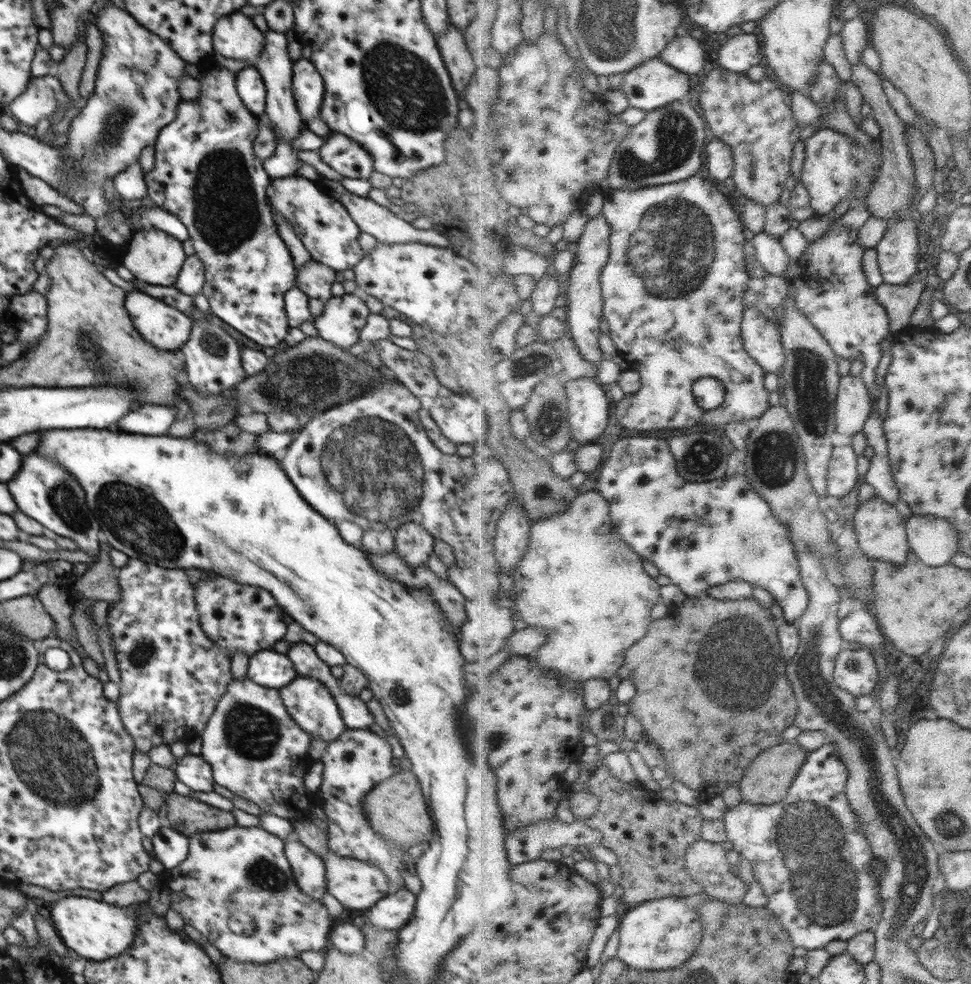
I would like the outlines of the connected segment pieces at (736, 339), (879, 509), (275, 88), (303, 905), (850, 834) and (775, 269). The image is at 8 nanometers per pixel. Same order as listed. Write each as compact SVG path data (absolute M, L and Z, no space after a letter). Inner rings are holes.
M696 176L688 182L667 184L662 186L648 186L640 190L611 190L609 197L604 202L603 214L607 216L612 225L611 236L611 262L603 273L603 294L606 299L605 318L610 324L610 336L618 350L622 350L621 356L626 356L631 368L640 371L643 375L643 389L636 395L628 395L627 398L616 406L616 415L619 422L628 430L638 432L651 432L652 430L679 429L690 431L699 429L702 424L726 428L732 421L750 419L757 422L772 408L770 404L770 392L766 388L766 373L768 371L747 351L743 336L743 323L746 316L745 293L753 276L747 266L747 243L744 228L747 228L742 214L736 211L734 204L726 194L722 194L714 182ZM713 376L720 379L726 388L727 398L720 408L705 410L698 403L695 396L696 382L701 378Z
M877 494L870 500L861 503L854 515L862 554L882 559L890 565L906 564L911 558L911 542L909 540L909 530L907 518L900 511L896 503L890 503Z
M267 30L264 33L264 48L253 65L260 71L264 84L266 86L266 108L262 118L268 120L272 124L272 128L276 130L276 134L291 142L298 134L304 130L304 121L302 115L298 111L296 101L292 92L292 65L294 63L288 57L288 41L283 32L276 30Z
M230 827L218 831L196 832L188 837L189 850L179 866L170 869L170 908L182 914L185 924L196 928L227 958L236 962L268 964L284 958L297 958L302 952L318 952L329 947L334 921L326 906L306 895L296 883L285 851L285 840L262 827Z
M829 741L823 748L817 752L810 753L809 762L804 766L801 774L795 781L795 786L788 792L787 799L774 805L749 804L745 801L743 804L729 810L725 819L728 826L728 834L730 841L733 843L734 849L741 854L743 858L748 859L753 864L753 871L757 881L759 881L764 889L764 893L768 898L767 907L774 910L782 924L788 928L796 946L805 947L808 951L823 949L834 942L834 940L852 940L860 932L875 929L878 923L884 919L886 910L886 900L883 896L883 883L874 869L875 850L872 842L868 840L868 836L862 830L862 824L858 821L854 808L848 799L848 781L851 778L847 764L840 757L837 745Z
M766 231L756 235L753 244L762 265L772 275L786 275L795 261L790 257L783 242Z

